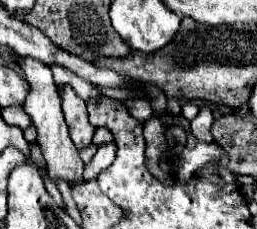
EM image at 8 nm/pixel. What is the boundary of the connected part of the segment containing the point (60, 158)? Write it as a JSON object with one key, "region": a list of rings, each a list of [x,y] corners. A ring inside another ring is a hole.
{"region":[[[22,58],[20,66],[26,74],[26,80],[30,84],[30,94],[24,102],[24,110],[32,116],[32,124],[38,130],[38,144],[42,150],[42,156],[48,164],[48,176],[52,182],[64,180],[66,184],[74,186],[74,184],[82,184],[84,182],[84,162],[78,156],[76,146],[70,140],[68,134],[68,126],[66,120],[62,116],[62,108],[60,108],[60,96],[58,96],[58,86],[52,78],[52,70],[50,66],[42,64],[40,60],[34,58]]]}

